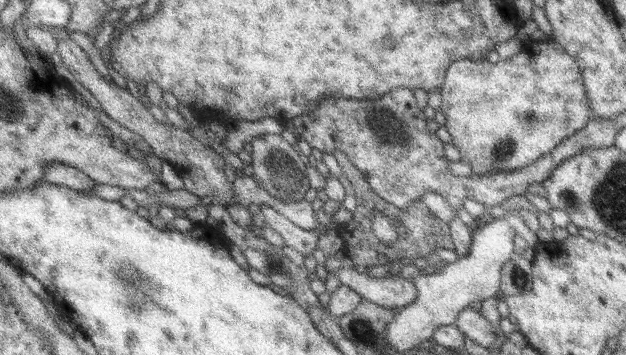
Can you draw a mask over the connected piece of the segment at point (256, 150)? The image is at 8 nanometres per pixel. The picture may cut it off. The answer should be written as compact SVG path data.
M263 134L254 138L251 145L252 177L259 187L278 200L302 200L309 183L306 182L307 174L304 174L304 164L298 160L298 154L296 150L292 150L292 144L288 144L288 141L284 140L280 134Z

